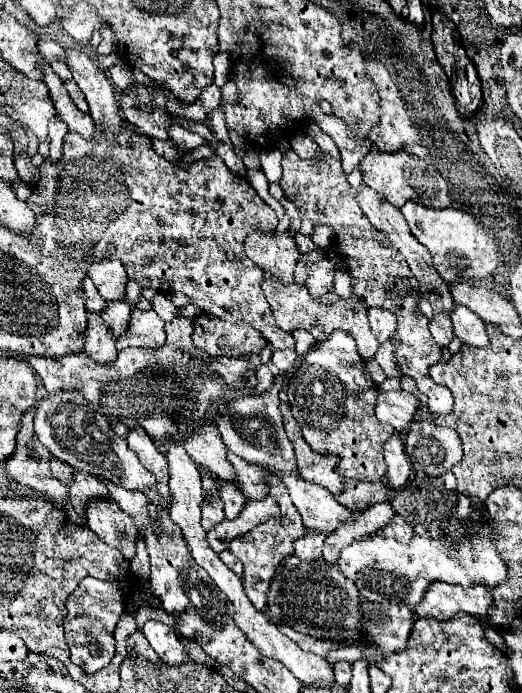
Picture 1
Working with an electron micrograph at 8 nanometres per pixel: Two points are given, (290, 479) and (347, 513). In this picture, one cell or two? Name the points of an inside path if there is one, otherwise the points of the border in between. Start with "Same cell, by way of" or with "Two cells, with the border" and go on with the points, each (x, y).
Same cell, by way of (307, 498)

